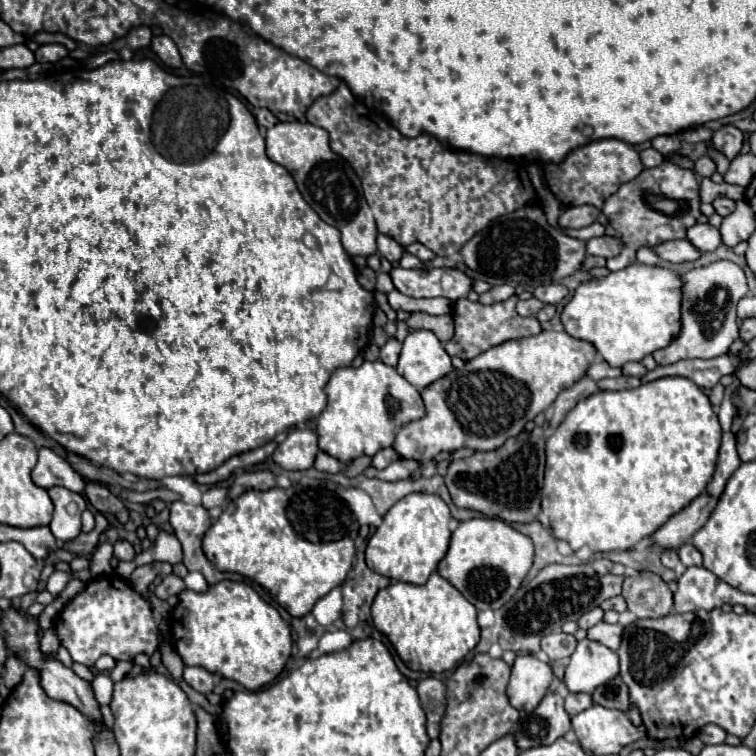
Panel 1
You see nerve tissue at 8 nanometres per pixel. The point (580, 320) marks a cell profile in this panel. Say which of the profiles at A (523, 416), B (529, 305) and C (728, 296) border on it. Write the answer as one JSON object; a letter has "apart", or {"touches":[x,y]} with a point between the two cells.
{"A":{"touches":[581,339]},"B":"apart","C":{"touches":[679,318]}}

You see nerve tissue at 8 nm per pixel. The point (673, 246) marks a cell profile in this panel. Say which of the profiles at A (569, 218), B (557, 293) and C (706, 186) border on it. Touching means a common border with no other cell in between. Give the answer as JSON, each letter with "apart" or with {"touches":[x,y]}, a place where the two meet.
{"A":"apart","B":"apart","C":"apart"}

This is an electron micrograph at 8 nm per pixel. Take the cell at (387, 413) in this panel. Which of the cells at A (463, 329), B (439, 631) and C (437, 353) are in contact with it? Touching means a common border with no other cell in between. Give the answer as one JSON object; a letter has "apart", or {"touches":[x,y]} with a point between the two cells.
{"A":"apart","B":"apart","C":{"touches":[406,379]}}

